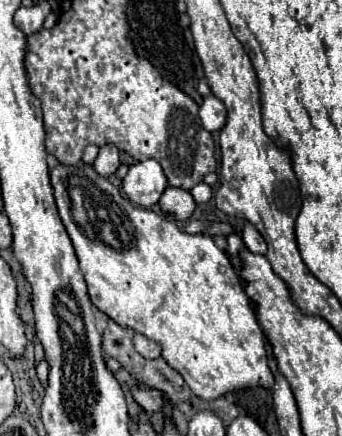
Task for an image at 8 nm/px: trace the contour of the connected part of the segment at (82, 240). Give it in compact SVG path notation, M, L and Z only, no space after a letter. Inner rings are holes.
M84 162L76 164L76 166L64 166L64 164L54 166L50 170L50 180L52 180L54 198L56 198L56 206L58 206L60 218L62 218L62 222L66 226L66 232L68 232L68 236L72 240L72 246L76 250L76 256L80 260L80 270L82 270L84 280L88 284L90 300L92 300L92 304L98 310L102 310L104 314L108 314L108 318L112 318L114 322L118 322L122 328L132 328L134 332L140 332L146 338L152 338L154 342L158 342L160 346L164 346L162 358L166 360L166 364L170 364L170 368L174 368L184 378L184 382L188 384L188 388L198 398L202 398L202 400L216 400L216 398L224 396L226 392L236 392L236 390L248 390L248 388L272 390L274 388L274 374L272 374L272 370L268 366L268 354L266 354L266 346L264 346L264 334L262 334L262 330L258 326L258 320L254 316L254 310L250 308L250 302L248 302L248 298L242 292L242 284L238 282L238 276L236 276L236 270L234 270L230 258L226 256L226 252L222 252L214 244L214 240L210 236L184 234L176 226L176 222L166 220L166 218L158 216L152 210L134 206L132 202L128 202L126 198L120 196L120 192L118 192L116 186L112 186L104 176L98 176L94 172L94 168L88 166L88 164L84 164Z

